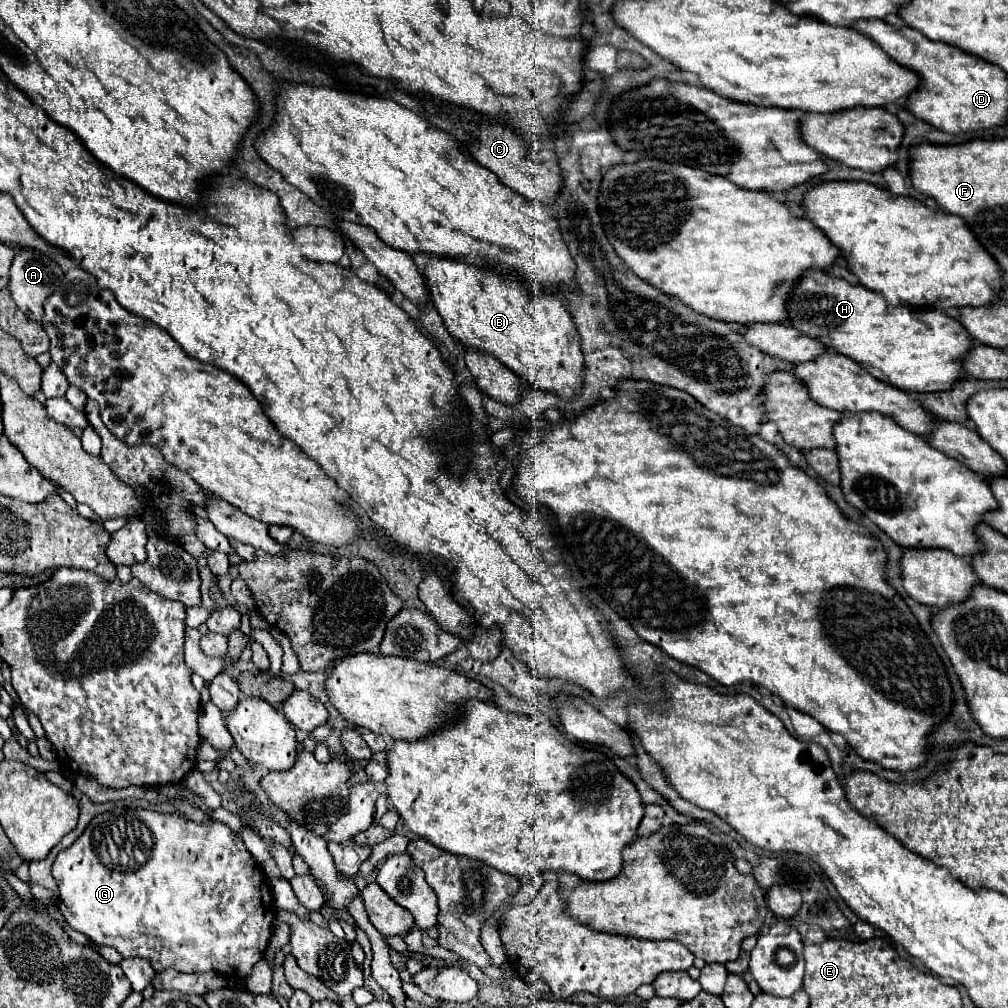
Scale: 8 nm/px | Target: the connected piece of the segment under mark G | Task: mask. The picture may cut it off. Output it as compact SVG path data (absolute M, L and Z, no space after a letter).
M116 808L110 812L104 812L102 816L96 816L86 826L82 836L70 848L66 848L58 854L58 858L52 866L52 874L54 874L54 880L58 884L58 908L60 908L62 916L66 918L66 922L74 930L86 934L90 940L94 940L100 946L116 948L124 958L130 958L130 956L148 958L156 972L162 972L166 968L174 968L178 972L180 970L182 972L218 970L220 974L234 974L234 972L246 970L246 976L248 976L252 972L254 964L264 958L264 946L268 946L272 922L276 918L276 906L274 906L274 898L272 898L272 892L268 886L268 878L266 878L262 866L246 850L244 842L238 840L236 832L232 832L226 824L222 824L218 820L214 820L210 824L192 822L192 828L190 828L184 814L180 814L180 812L160 814L160 812L144 810L144 808Z

